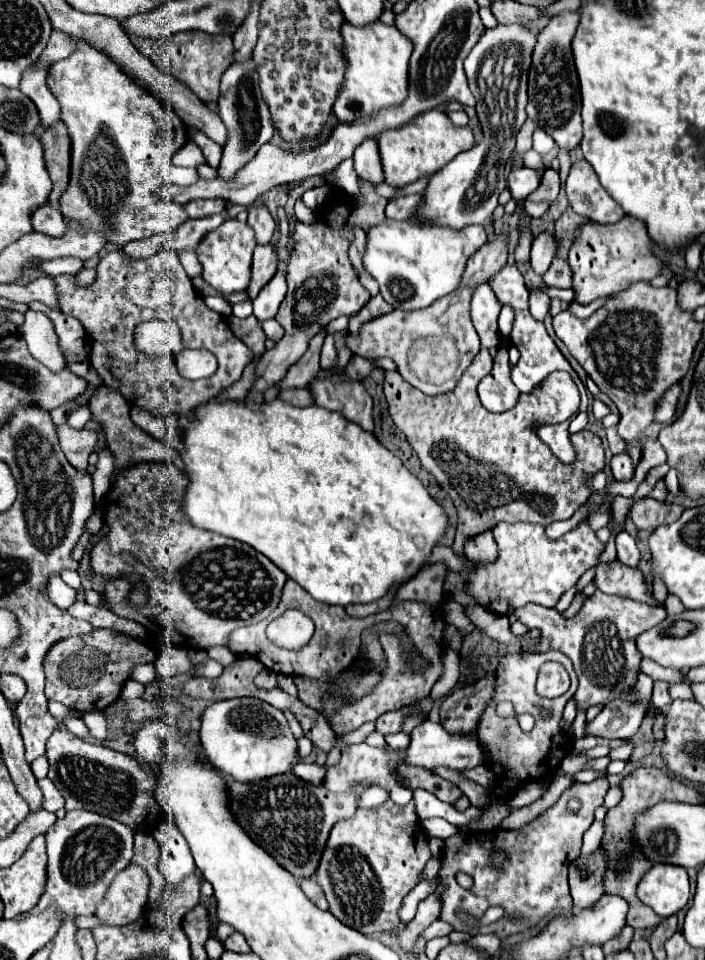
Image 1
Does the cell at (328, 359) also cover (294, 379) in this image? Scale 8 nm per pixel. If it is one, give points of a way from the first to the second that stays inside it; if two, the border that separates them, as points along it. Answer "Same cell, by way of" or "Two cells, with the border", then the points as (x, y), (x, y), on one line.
Two cells, with the border (320, 369), (320, 355), (326, 336)

